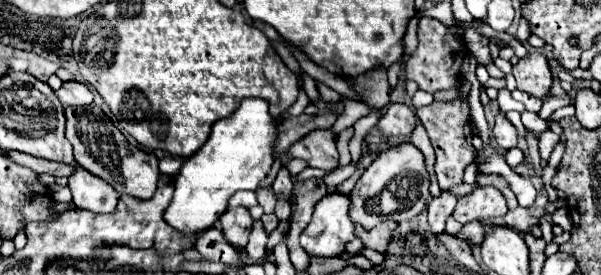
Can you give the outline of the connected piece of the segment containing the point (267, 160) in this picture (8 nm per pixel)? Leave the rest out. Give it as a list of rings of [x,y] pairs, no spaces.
[[[245,98],[231,118],[213,124],[207,142],[183,162],[175,176],[175,192],[163,220],[183,236],[211,228],[227,210],[227,202],[237,190],[255,190],[267,176],[273,164],[275,140],[277,120],[271,118],[269,104],[261,98]]]

